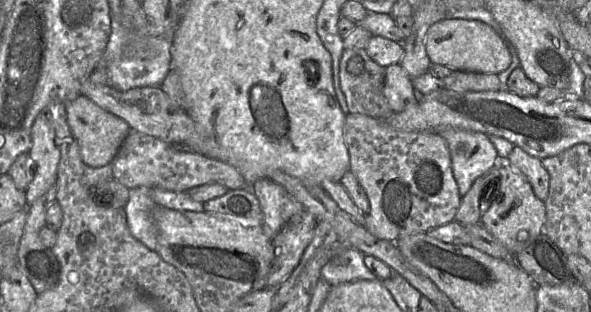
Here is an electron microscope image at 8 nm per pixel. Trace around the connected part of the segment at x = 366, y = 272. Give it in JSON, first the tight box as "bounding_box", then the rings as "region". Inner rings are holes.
{"bounding_box":[321,248,378,286],"region":[[[347,248],[335,255],[321,270],[321,278],[331,286],[357,280],[378,279],[364,264],[364,253]]]}

